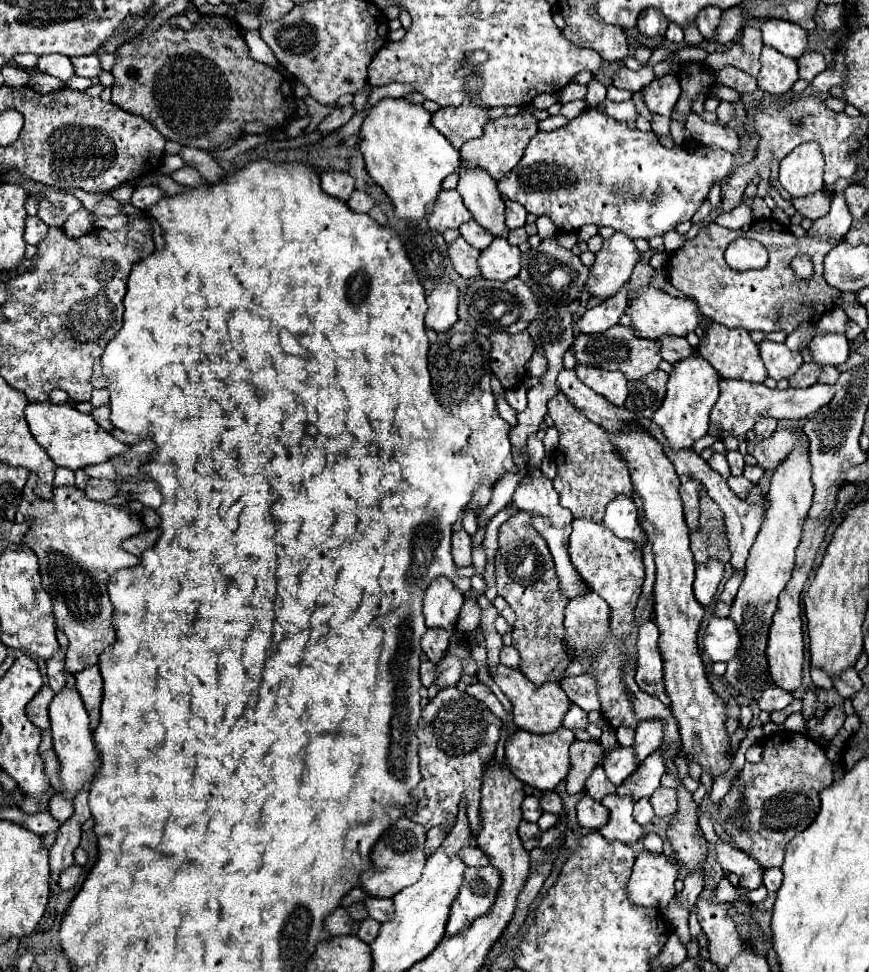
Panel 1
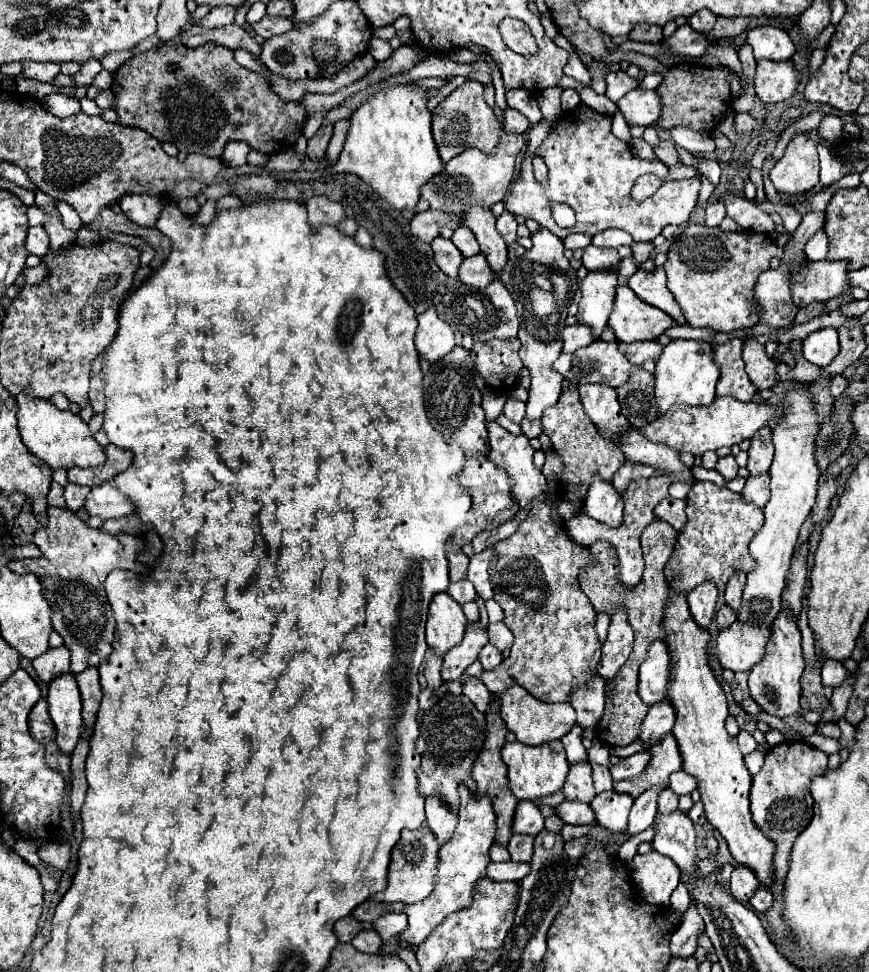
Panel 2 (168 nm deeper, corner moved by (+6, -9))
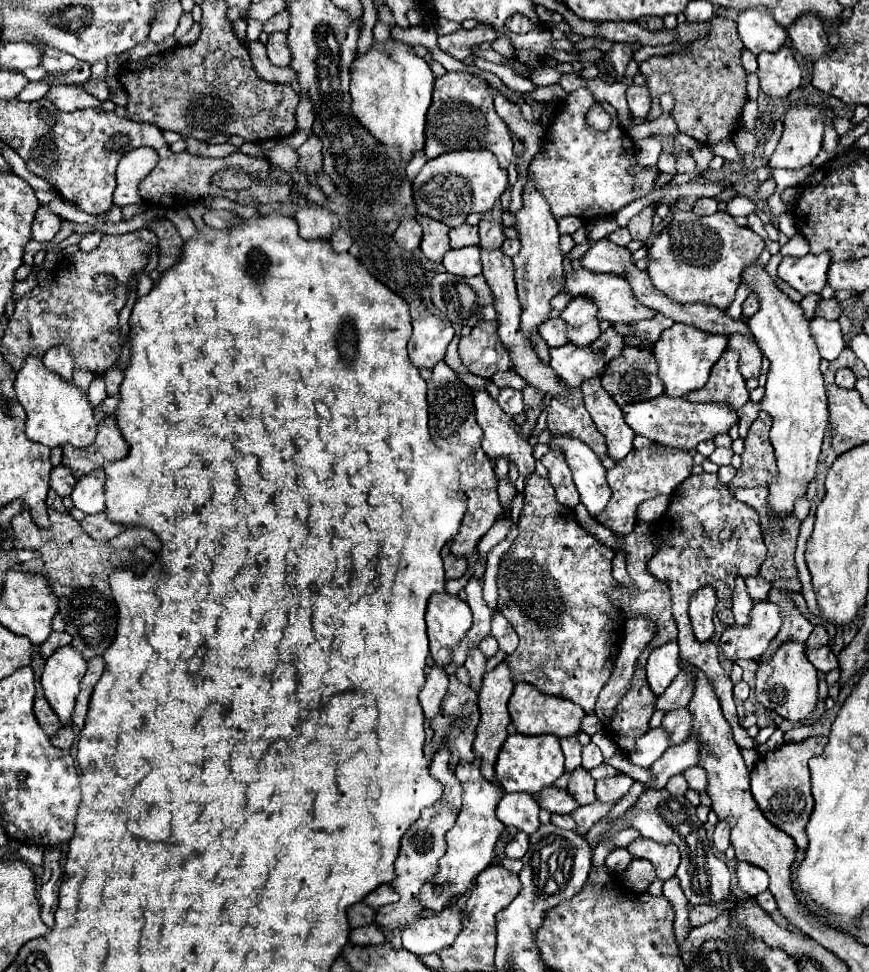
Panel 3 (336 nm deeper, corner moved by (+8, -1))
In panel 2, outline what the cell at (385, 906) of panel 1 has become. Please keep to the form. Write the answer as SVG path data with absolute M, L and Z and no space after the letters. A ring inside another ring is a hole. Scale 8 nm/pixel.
M387 912L381 918L375 920L373 928L379 932L379 936L383 938L383 942L391 942L393 938L401 938L401 934L407 928L407 918L405 914L395 914L395 912Z

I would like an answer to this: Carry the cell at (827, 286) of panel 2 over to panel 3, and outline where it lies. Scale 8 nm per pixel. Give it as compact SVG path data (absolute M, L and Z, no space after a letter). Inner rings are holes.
M829 252L823 254L807 254L803 258L783 258L779 264L779 278L785 280L791 288L801 292L803 296L811 292L821 292L827 284L827 270L831 266Z

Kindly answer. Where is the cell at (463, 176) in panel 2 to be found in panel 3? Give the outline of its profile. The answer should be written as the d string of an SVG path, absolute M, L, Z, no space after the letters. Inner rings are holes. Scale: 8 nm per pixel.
M455 150L429 160L413 182L413 198L417 212L435 218L447 226L461 226L471 212L487 212L499 200L507 186L507 170L487 150Z

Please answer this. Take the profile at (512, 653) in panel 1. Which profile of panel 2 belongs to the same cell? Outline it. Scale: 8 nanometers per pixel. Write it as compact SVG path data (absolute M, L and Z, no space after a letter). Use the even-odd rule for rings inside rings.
M493 644L483 646L483 650L479 654L479 662L483 664L483 670L493 670L495 666L501 664L501 660L503 660L503 656L501 656L501 652Z

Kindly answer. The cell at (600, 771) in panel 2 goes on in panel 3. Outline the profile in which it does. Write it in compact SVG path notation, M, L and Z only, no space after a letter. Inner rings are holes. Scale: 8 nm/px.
M587 744L587 746L583 748L583 768L593 770L593 768L597 768L599 764L603 764L603 754L601 754L601 750L599 750L595 744Z

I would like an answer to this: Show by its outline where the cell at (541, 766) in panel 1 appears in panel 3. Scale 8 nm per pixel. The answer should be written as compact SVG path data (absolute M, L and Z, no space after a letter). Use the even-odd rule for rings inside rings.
M513 734L505 740L501 746L497 764L495 764L495 776L505 792L529 792L535 794L547 786L551 786L563 772L563 752L559 746L559 738L553 734L541 734L541 736L523 736Z

